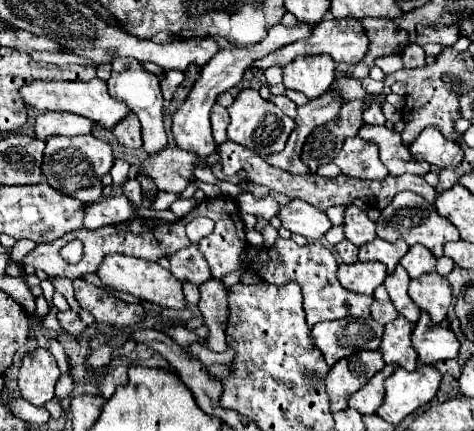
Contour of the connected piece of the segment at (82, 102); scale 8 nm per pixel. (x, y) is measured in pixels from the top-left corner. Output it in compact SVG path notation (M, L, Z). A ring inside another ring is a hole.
M92 78L88 82L82 82L82 80L60 80L60 82L54 82L54 80L32 80L32 82L26 82L20 88L20 96L22 96L22 100L24 100L24 104L28 108L42 110L42 112L48 112L48 110L74 112L74 114L86 116L90 120L96 120L102 128L108 128L108 130L114 124L118 124L120 118L124 118L130 112L124 102L120 102L114 96L110 96L106 82L100 80L100 78Z

